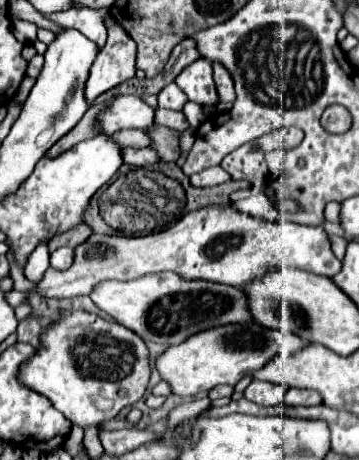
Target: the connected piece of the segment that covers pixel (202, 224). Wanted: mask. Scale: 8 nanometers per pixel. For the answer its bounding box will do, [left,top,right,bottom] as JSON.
[33,205,341,299]

